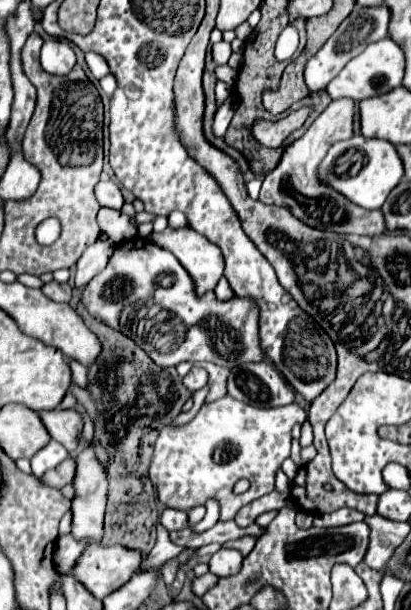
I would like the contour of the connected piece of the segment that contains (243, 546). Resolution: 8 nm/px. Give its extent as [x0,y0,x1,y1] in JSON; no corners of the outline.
[223,536,256,556]

